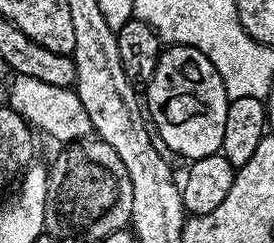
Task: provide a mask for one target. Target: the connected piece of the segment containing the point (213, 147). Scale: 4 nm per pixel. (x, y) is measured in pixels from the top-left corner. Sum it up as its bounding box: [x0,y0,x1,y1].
[147,44,230,162]

